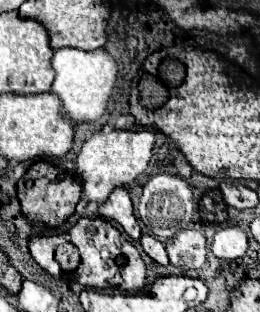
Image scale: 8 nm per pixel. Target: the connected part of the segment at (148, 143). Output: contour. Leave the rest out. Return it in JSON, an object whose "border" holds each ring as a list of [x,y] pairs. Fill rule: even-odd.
{"border":[[[112,129],[112,131],[94,133],[84,143],[82,151],[76,157],[76,175],[82,183],[82,197],[86,197],[88,201],[104,203],[116,187],[124,187],[132,183],[140,173],[146,171],[152,157],[154,143],[156,143],[154,131]]]}

